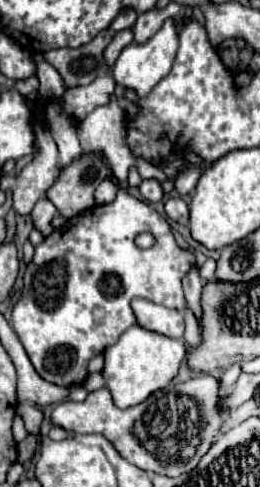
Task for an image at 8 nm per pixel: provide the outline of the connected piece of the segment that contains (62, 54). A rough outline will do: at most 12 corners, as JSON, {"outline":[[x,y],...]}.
{"outline":[[103,30],[79,48],[45,52],[65,88],[91,84],[105,70]]}

